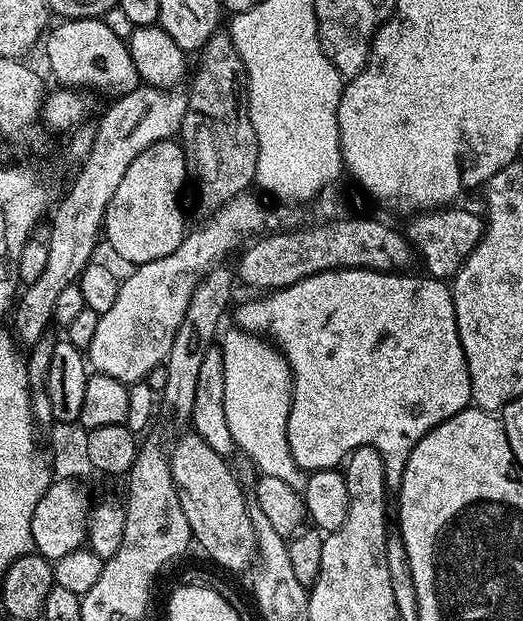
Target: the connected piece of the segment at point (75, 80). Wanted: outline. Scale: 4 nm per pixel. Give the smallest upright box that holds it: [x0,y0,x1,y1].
[50,18,140,96]

